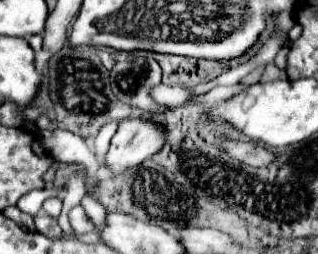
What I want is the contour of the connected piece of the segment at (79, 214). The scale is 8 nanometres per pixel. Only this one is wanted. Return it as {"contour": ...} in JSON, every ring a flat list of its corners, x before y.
{"contour":[[78,205,78,207,74,207,72,211,70,211,70,223,72,223,72,227,74,227,74,231,78,233,78,235,84,235,84,233,90,233,92,229,94,229,94,225,92,225,92,221,88,219,88,215,86,215,86,211]]}

